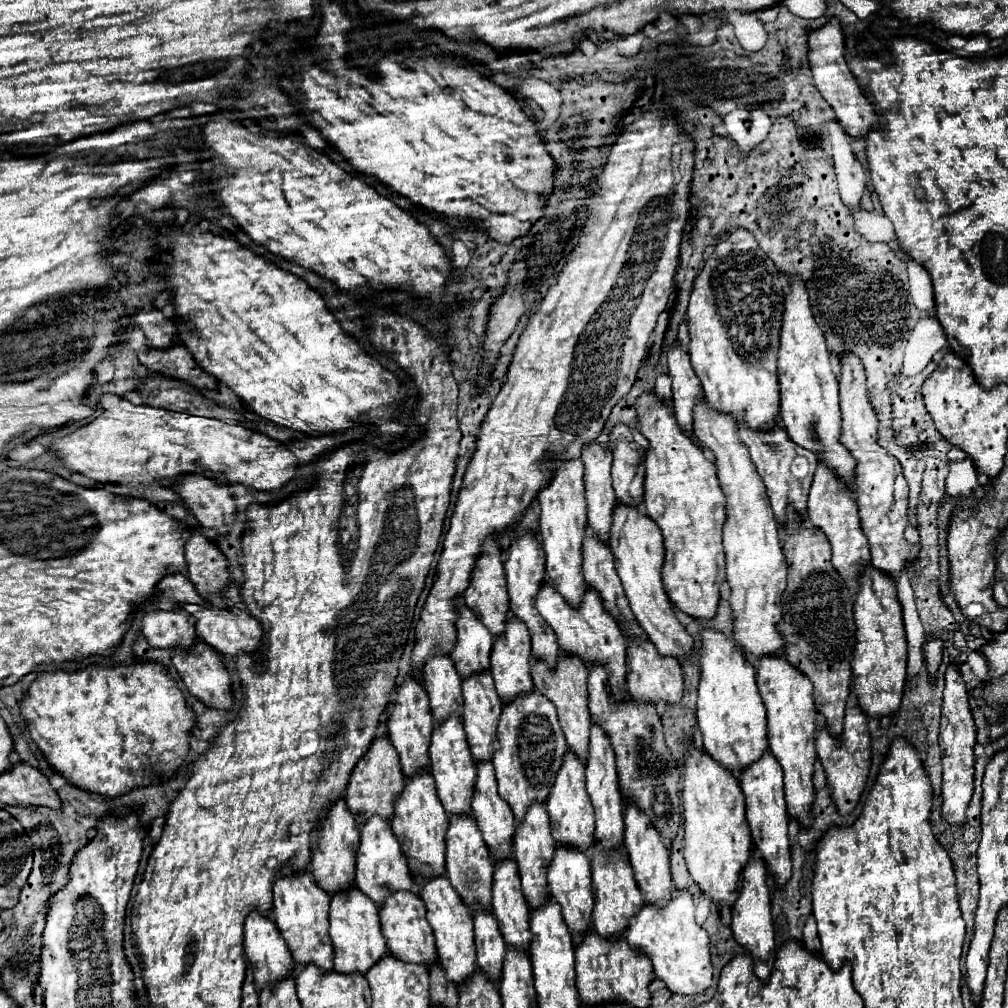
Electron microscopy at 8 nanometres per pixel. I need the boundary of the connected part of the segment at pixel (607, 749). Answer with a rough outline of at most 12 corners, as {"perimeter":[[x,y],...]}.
{"perimeter":[[590,724],[586,790],[604,846],[624,840],[624,800],[608,734]]}

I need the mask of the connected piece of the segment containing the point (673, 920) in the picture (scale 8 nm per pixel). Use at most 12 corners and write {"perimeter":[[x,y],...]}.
{"perimeter":[[688,888],[640,906],[624,936],[672,992],[712,984]]}

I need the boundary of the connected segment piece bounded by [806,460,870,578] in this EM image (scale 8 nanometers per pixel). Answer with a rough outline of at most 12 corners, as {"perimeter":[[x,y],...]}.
{"perimeter":[[818,460],[808,518],[842,576],[870,562],[854,490]]}

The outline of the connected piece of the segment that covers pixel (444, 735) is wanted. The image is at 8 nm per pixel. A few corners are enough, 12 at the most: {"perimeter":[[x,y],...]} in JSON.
{"perimeter":[[462,720],[432,730],[430,772],[442,806],[470,814],[476,766]]}

